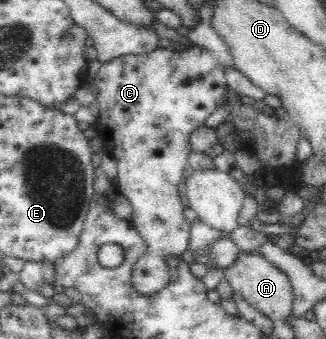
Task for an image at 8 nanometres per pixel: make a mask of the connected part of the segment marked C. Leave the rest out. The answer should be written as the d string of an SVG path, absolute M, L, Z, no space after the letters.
M195 45L187 46L185 51L158 47L144 55L120 55L104 62L95 75L99 105L95 131L103 139L104 150L116 161L117 176L113 182L119 193L130 201L133 209L131 225L147 246L147 253L132 266L131 284L140 294L151 295L165 289L170 283L167 257L180 258L188 251L191 223L182 214L185 207L178 194L178 183L182 181L182 173L193 151L189 144L190 133L205 125L210 114L224 104L227 89L224 70L211 51Z

